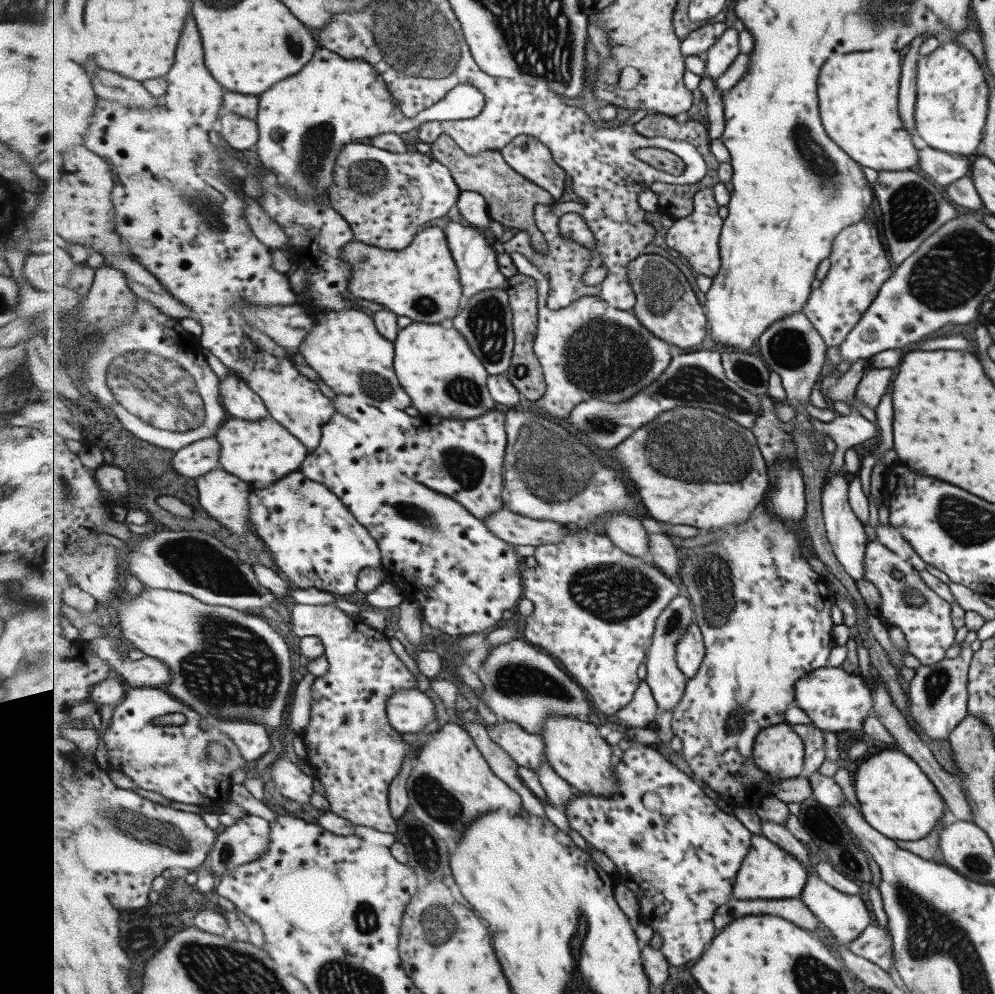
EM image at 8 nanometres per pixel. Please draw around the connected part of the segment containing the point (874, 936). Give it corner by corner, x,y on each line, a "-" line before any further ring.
867,925
861,934
855,938
855,940
846,946
853,954
856,954
857,956
860,956
861,958
865,958
865,960
869,960
869,962
872,962
873,964
876,964
881,970
887,971
889,966
891,966
891,962
893,962
894,966
894,960
892,959
892,948
891,948
891,937
889,937
889,930
887,929
881,929
881,927

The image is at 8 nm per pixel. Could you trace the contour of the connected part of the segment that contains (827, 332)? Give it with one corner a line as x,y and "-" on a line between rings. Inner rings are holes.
863,220
851,224
851,228
843,228
843,232
835,236
835,252
830,254
826,275
811,291
810,299
803,308
827,348
842,343
854,324
862,318
863,312
870,307
883,281
892,273
875,226

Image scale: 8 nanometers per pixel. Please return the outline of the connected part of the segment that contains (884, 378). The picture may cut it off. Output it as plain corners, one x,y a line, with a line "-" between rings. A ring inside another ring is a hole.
869,367
861,376
853,393
854,398
875,409
879,402
879,396
885,390
885,384
889,382
891,370
889,368

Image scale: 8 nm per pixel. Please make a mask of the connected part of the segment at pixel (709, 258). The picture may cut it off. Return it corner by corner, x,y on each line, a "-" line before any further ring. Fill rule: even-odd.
711,187
700,190
695,196
695,212
683,219
674,219
666,234
666,244
681,255
696,274
715,278
722,269
721,237
724,221
719,216
719,204

